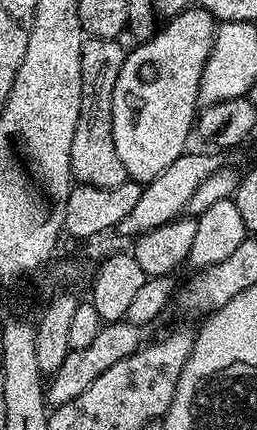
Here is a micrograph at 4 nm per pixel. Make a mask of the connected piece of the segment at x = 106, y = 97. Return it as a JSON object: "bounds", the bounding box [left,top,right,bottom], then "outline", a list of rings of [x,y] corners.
{"bounds":[70,37,129,189],"outline":[[[88,37],[82,47],[82,111],[78,115],[78,127],[74,127],[74,143],[70,143],[70,167],[72,176],[81,185],[93,185],[109,189],[110,187],[122,187],[122,183],[129,180],[126,167],[122,167],[122,159],[118,159],[118,150],[114,147],[114,83],[118,83],[118,71],[122,71],[124,62],[125,46],[120,46],[121,42],[116,39],[102,39],[101,37]]]}

